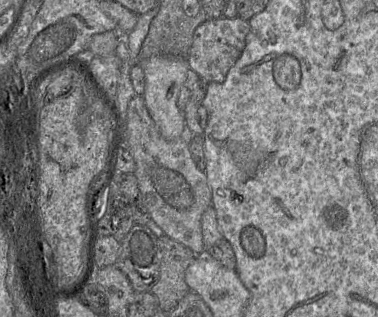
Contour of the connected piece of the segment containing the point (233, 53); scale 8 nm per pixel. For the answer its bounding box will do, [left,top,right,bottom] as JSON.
[187,16,249,83]

